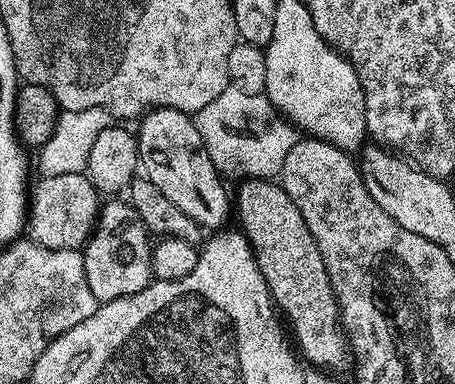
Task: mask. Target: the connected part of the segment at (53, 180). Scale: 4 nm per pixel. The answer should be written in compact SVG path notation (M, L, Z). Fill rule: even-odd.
M87 173L42 176L31 187L26 232L29 239L42 247L55 250L80 250L91 238L99 218L100 193Z

